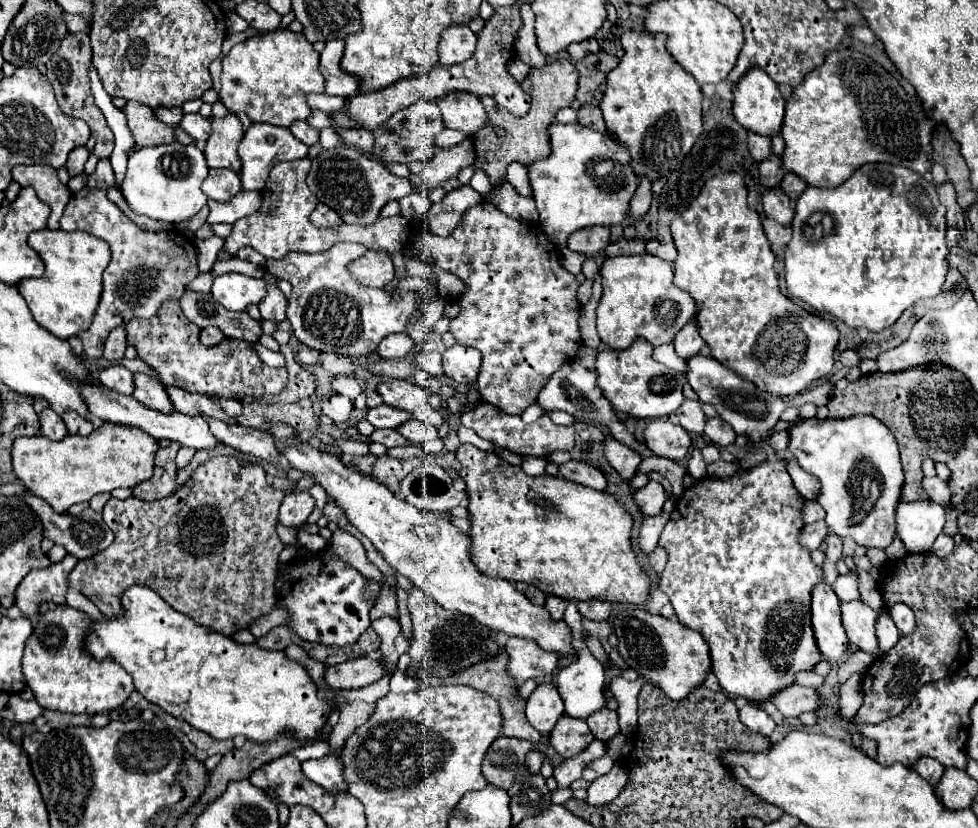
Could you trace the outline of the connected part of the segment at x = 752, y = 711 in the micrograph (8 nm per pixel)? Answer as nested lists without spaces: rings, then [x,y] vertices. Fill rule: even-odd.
[[[748,702],[740,710],[740,722],[744,726],[748,726],[750,730],[762,734],[762,736],[770,736],[776,730],[776,722],[768,716],[768,712],[762,710],[758,704],[752,704],[752,702]]]

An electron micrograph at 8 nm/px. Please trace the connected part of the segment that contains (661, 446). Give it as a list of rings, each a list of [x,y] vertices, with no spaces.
[[[652,420],[644,432],[646,446],[656,454],[680,462],[692,448],[692,438],[682,426],[670,420]]]

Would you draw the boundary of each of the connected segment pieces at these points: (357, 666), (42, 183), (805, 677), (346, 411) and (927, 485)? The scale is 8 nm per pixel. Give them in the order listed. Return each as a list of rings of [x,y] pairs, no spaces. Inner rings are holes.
[[[356,658],[336,666],[328,666],[324,682],[332,690],[356,690],[380,680],[384,674],[388,674],[388,670],[380,660]]]
[[[34,164],[34,166],[16,166],[12,170],[14,180],[20,186],[32,186],[42,202],[46,202],[52,212],[48,218],[48,228],[58,230],[60,228],[60,218],[62,212],[72,196],[70,188],[58,180],[56,168],[44,166],[44,164]]]
[[[800,672],[798,678],[796,678],[796,684],[820,688],[820,686],[824,684],[824,676],[818,676],[818,674],[814,674],[814,672]]]
[[[330,396],[322,402],[322,414],[326,414],[328,418],[334,420],[334,424],[342,424],[342,422],[348,422],[350,418],[350,412],[352,412],[352,400],[346,398],[346,396]]]
[[[924,478],[922,480],[924,490],[928,492],[930,500],[940,502],[942,506],[950,506],[950,490],[948,490],[948,482],[942,478]]]

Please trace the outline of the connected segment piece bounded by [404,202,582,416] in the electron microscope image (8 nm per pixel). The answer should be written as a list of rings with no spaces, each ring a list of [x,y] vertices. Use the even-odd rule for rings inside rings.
[[[480,202],[470,208],[456,230],[448,238],[434,236],[424,224],[416,224],[410,232],[412,240],[404,248],[408,256],[432,258],[440,268],[454,272],[466,282],[464,294],[458,298],[462,310],[450,322],[450,334],[464,346],[472,346],[482,352],[482,368],[476,378],[476,388],[482,398],[496,404],[508,414],[520,416],[532,402],[536,402],[540,386],[564,364],[572,362],[582,348],[578,330],[580,302],[576,298],[578,282],[562,264],[556,246],[538,226],[526,226],[516,218],[506,216],[496,206]]]

